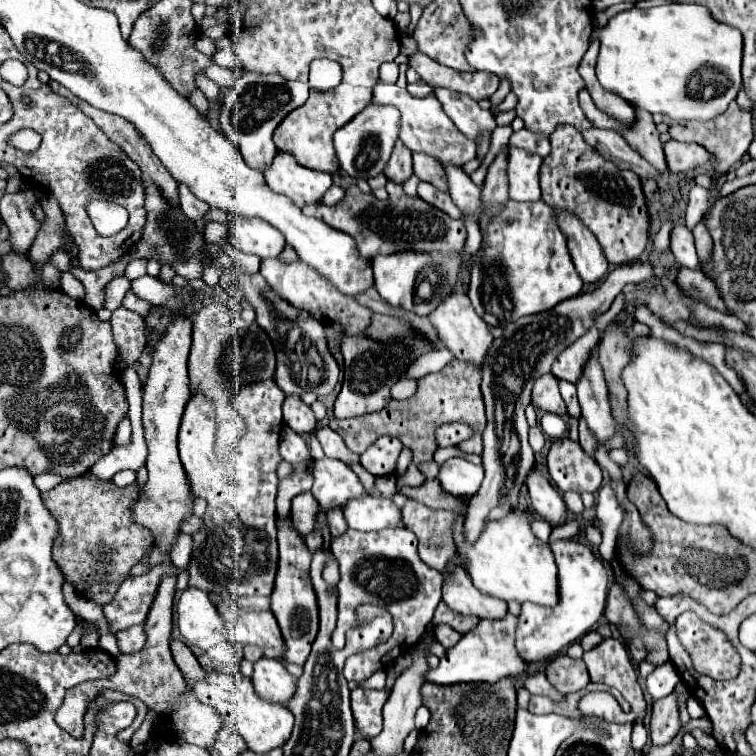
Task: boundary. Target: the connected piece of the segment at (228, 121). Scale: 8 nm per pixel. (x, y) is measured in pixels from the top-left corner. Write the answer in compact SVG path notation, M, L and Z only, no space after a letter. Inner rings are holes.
M244 74L242 78L236 80L232 90L228 92L228 98L232 98L232 104L224 104L220 112L222 130L226 138L242 150L246 164L264 174L264 168L268 168L268 164L274 160L278 152L272 142L272 134L288 112L306 102L308 84L302 82L292 84L278 74L268 74L268 76Z

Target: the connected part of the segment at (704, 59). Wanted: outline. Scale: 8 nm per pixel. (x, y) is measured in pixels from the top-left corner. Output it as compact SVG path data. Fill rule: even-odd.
M672 2L672 4L648 8L648 10L632 8L632 10L620 12L614 18L610 18L606 28L598 32L598 40L600 40L600 54L596 62L596 76L600 84L616 92L630 104L636 104L638 108L644 108L650 114L664 114L666 118L678 124L690 122L690 120L712 120L720 116L728 108L728 104L736 98L738 90L742 88L742 34L738 32L738 28L732 28L730 24L714 20L708 8L700 4ZM702 66L718 68L730 80L730 86L712 100L698 100L688 96L688 80Z

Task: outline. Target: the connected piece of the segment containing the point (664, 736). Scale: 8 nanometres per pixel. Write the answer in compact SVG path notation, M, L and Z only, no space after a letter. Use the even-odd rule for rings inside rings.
M670 694L662 700L656 700L652 706L650 740L656 746L664 746L670 744L678 732L680 732L680 718L678 718L676 696Z

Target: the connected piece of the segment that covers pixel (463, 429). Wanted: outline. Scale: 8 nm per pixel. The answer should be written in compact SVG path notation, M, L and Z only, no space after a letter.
M450 422L450 424L442 424L436 431L436 441L438 447L448 448L454 444L460 444L462 440L472 436L472 428L468 424L462 422Z

